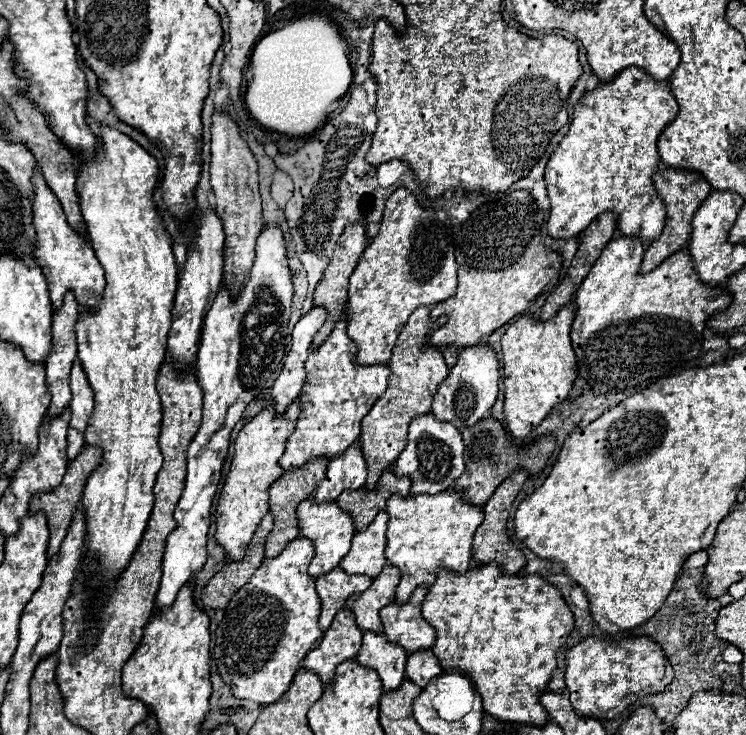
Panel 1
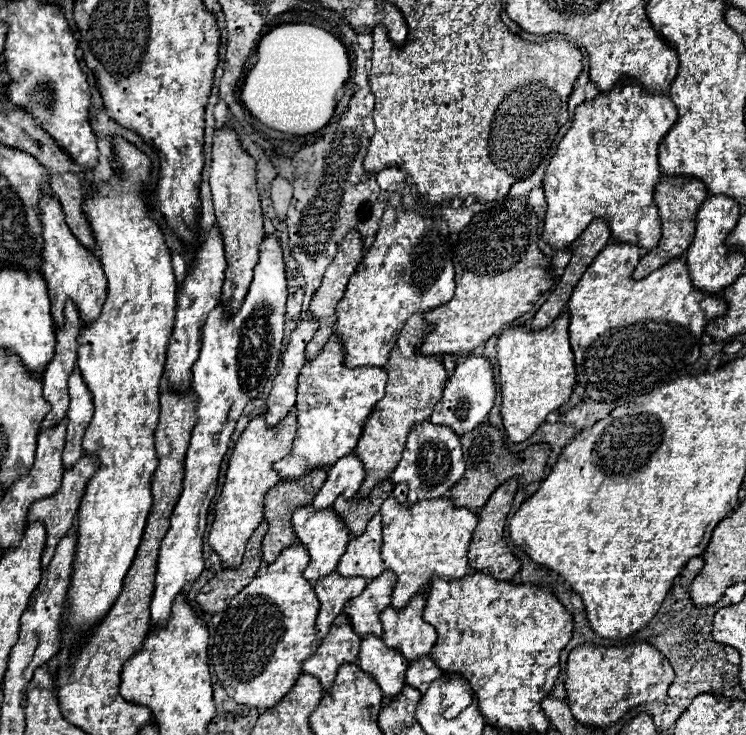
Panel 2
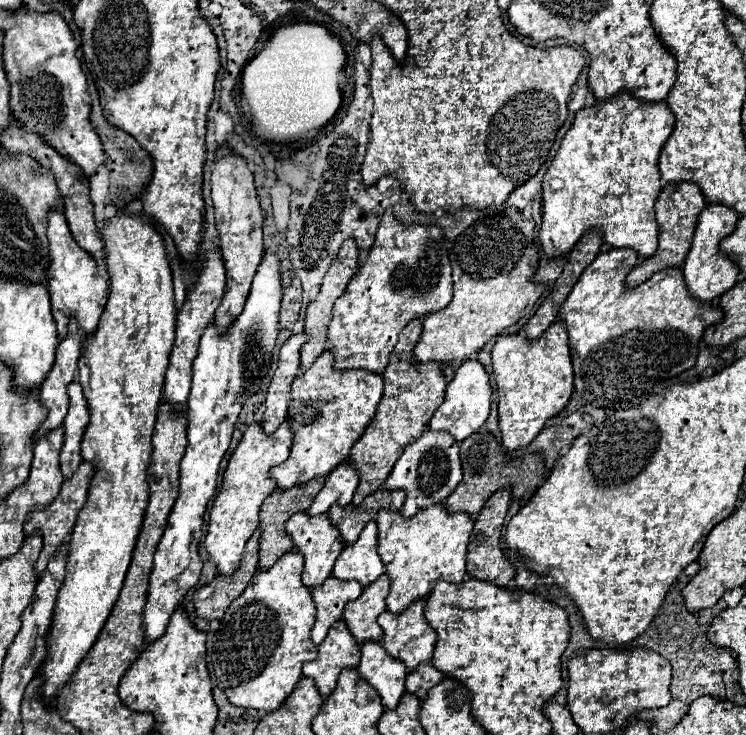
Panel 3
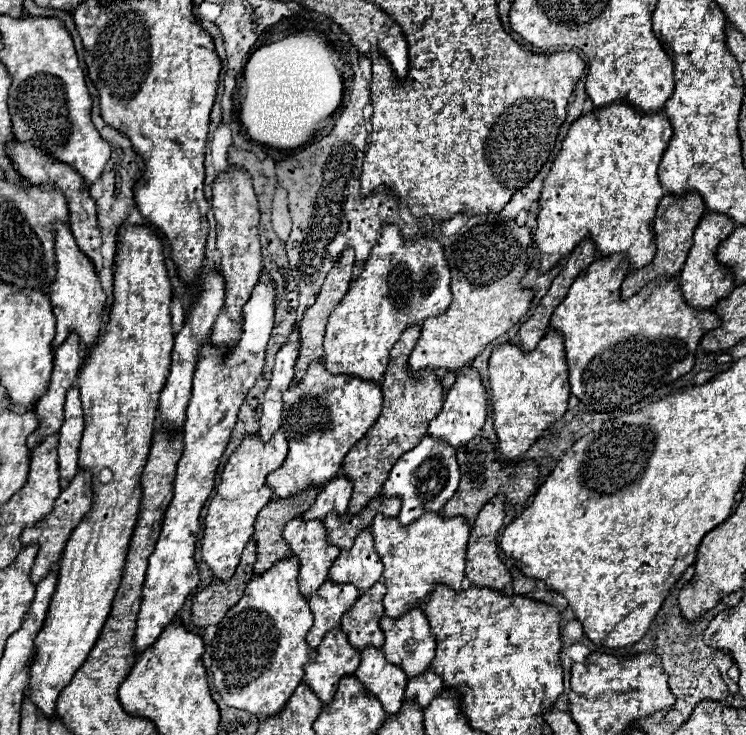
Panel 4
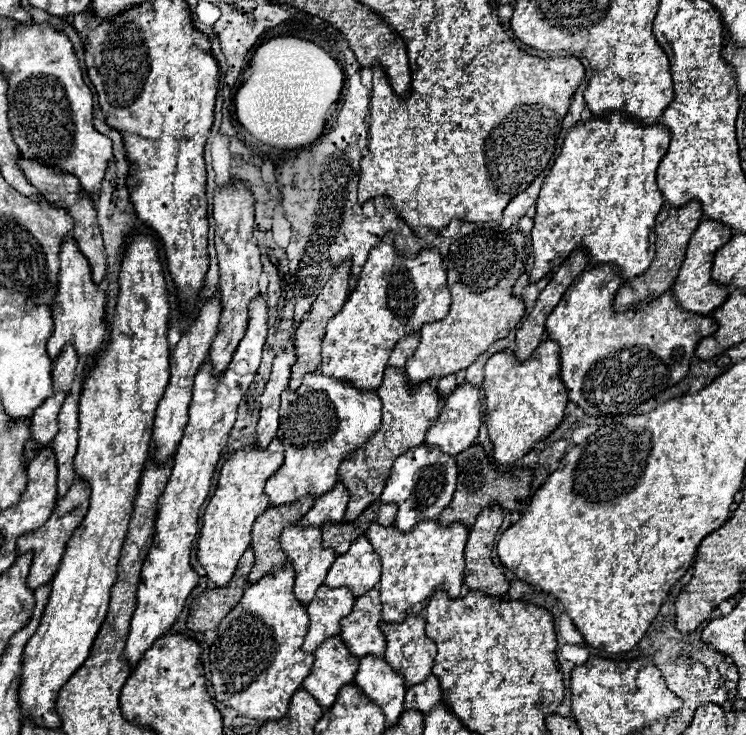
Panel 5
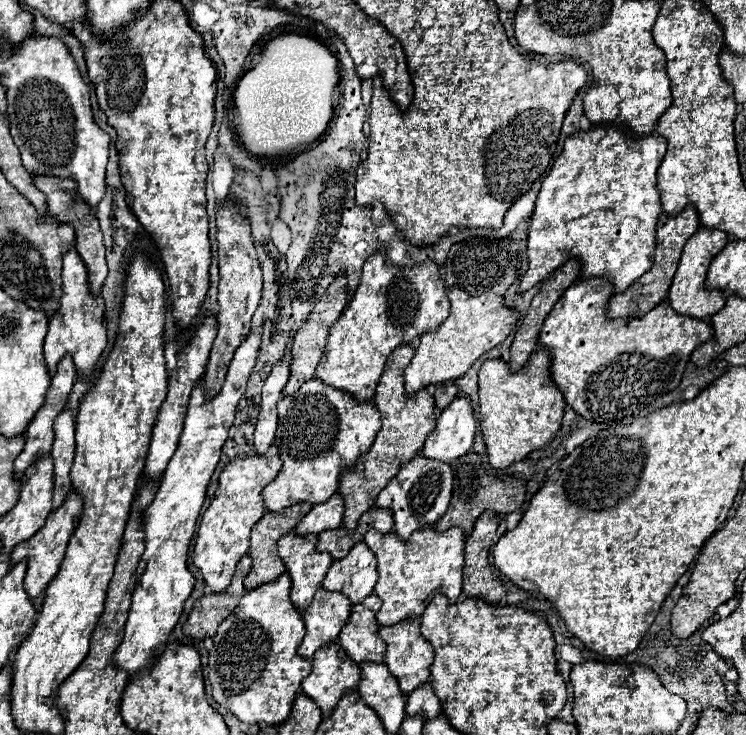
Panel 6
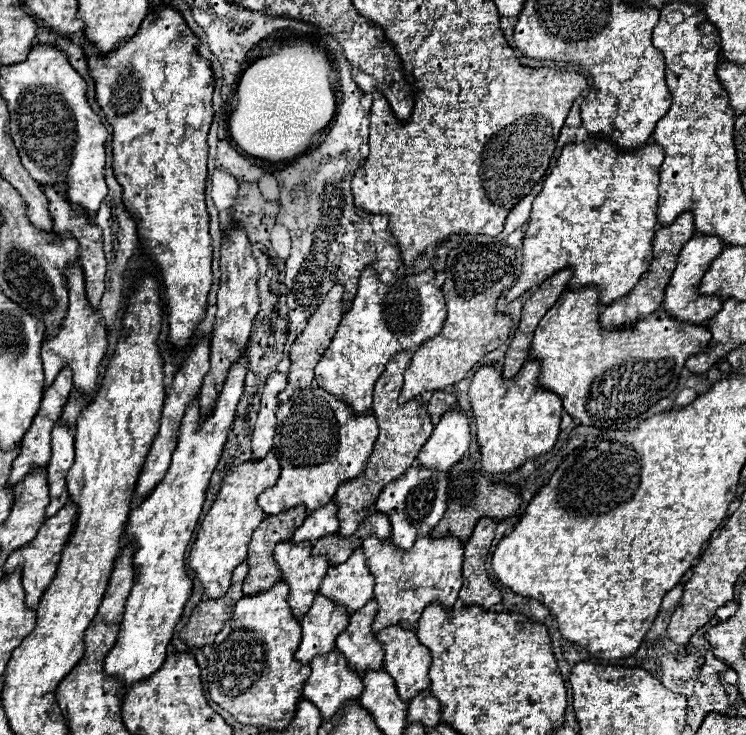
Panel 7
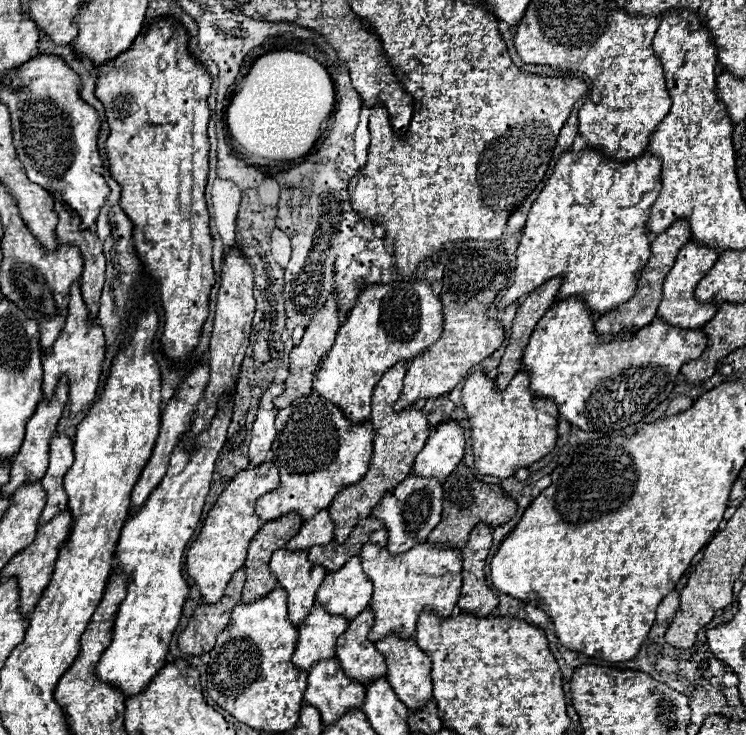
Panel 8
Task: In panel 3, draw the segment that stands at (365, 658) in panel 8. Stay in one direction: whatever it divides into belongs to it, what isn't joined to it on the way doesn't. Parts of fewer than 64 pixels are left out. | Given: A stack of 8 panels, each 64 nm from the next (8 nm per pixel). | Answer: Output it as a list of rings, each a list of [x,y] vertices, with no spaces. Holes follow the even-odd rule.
[[[382,574],[376,582],[364,588],[362,596],[354,602],[348,602],[344,608],[344,620],[354,634],[354,638],[362,644],[364,640],[382,640],[382,628],[378,626],[378,616],[386,612],[386,596],[390,590],[388,574]]]

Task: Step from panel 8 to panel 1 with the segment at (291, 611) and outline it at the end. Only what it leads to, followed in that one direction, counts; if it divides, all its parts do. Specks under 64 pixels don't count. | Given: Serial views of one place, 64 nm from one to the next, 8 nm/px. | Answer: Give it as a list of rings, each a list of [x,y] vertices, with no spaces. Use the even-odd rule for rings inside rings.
[[[308,496],[296,510],[298,514],[298,524],[300,524],[300,534],[308,540],[314,542],[316,546],[316,556],[308,568],[310,576],[320,576],[320,574],[326,574],[330,572],[332,568],[336,568],[342,558],[348,554],[350,550],[350,542],[352,542],[352,536],[356,534],[356,528],[354,528],[354,520],[352,516],[342,510],[334,500],[332,502],[316,502],[314,496]]]

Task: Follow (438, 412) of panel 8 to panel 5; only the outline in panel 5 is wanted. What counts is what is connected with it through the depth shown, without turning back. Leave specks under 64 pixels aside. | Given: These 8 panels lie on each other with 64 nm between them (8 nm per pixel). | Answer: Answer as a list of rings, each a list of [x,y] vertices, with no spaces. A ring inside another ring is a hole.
[[[452,374],[452,376],[444,376],[444,378],[440,378],[438,380],[438,394],[440,394],[440,398],[442,400],[446,400],[448,396],[450,396],[450,392],[454,392],[454,388],[458,386],[458,380],[456,380],[456,376]]]

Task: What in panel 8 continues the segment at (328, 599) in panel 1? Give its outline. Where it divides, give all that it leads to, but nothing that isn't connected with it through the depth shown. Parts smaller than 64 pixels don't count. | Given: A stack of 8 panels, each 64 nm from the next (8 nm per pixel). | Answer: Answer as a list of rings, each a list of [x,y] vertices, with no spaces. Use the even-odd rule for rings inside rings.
[[[316,602],[310,614],[298,624],[298,644],[292,656],[294,666],[310,670],[314,662],[332,658],[336,652],[336,640],[346,632],[348,620],[326,612],[326,608]]]

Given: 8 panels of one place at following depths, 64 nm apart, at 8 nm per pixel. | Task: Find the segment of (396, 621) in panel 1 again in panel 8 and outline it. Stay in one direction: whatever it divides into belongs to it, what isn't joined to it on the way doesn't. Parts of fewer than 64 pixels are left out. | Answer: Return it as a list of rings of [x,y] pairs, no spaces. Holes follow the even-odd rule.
[[[386,634],[380,642],[376,642],[376,648],[384,654],[386,666],[388,666],[388,682],[392,684],[398,698],[408,706],[408,710],[418,710],[422,704],[426,704],[432,698],[432,662],[430,656],[416,644],[414,638],[400,638],[398,634]]]

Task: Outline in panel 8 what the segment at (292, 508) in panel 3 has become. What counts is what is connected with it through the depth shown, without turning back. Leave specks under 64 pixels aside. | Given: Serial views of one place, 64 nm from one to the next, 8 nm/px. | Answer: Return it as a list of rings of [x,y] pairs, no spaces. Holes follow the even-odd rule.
[[[284,514],[278,520],[266,522],[252,538],[246,558],[246,584],[242,590],[242,602],[254,602],[276,588],[276,576],[270,570],[272,552],[284,548],[286,542],[302,526],[300,514]]]

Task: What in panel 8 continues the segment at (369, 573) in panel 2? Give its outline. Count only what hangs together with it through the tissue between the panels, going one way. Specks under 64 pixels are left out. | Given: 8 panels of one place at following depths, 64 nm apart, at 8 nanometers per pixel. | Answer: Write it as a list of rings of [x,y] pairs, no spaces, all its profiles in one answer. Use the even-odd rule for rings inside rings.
[[[360,556],[350,558],[340,570],[328,572],[316,592],[316,600],[330,614],[340,614],[348,620],[356,618],[372,598],[372,582],[362,570]]]

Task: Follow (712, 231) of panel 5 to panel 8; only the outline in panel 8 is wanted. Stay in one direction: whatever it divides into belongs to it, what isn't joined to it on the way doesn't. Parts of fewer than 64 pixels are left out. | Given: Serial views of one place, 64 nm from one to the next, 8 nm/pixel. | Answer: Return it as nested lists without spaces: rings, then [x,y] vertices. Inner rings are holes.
[[[690,240],[678,252],[674,268],[670,270],[670,274],[664,280],[664,298],[658,306],[658,316],[664,322],[680,326],[680,328],[702,328],[708,320],[714,318],[718,304],[716,302],[698,302],[694,298],[694,290],[696,290],[696,284],[706,276],[706,272],[714,266],[716,260],[718,260],[718,250],[710,248],[706,244],[698,244],[696,240]]]

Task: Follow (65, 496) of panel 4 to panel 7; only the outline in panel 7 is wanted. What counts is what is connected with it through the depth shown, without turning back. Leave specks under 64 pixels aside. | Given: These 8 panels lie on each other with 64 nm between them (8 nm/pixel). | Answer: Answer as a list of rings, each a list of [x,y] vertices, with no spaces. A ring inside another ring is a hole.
[[[68,502],[64,508],[58,510],[58,514],[50,516],[42,524],[38,536],[32,542],[28,542],[26,546],[14,550],[14,554],[8,556],[6,566],[4,566],[4,572],[10,574],[10,572],[14,572],[14,568],[22,566],[22,584],[24,584],[24,590],[26,590],[26,604],[28,606],[36,606],[38,600],[42,598],[44,590],[48,588],[48,584],[54,580],[56,570],[58,570],[60,556],[62,556],[62,550],[64,550],[64,546],[68,542],[68,536],[70,536],[72,528],[74,528],[76,516],[78,516],[78,506],[72,504],[72,502]]]

